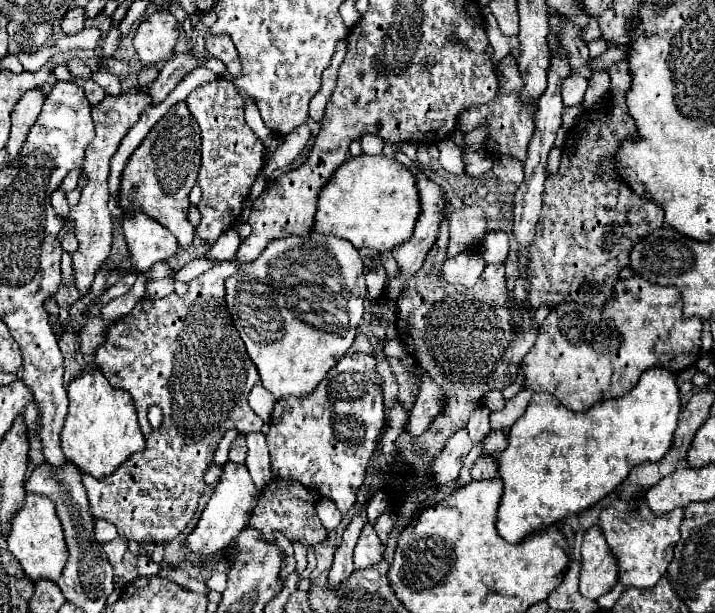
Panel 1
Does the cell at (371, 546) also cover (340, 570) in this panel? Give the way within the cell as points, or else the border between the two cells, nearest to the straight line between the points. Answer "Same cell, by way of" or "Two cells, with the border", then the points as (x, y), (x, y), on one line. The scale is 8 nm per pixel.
Two cells, with the border (354, 570), (354, 550), (361, 529), (363, 528), (363, 525), (366, 522), (368, 522)

